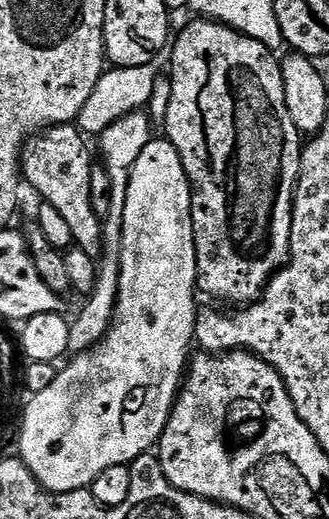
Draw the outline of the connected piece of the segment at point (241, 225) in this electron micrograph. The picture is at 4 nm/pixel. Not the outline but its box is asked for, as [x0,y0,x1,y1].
[166,19,292,307]

